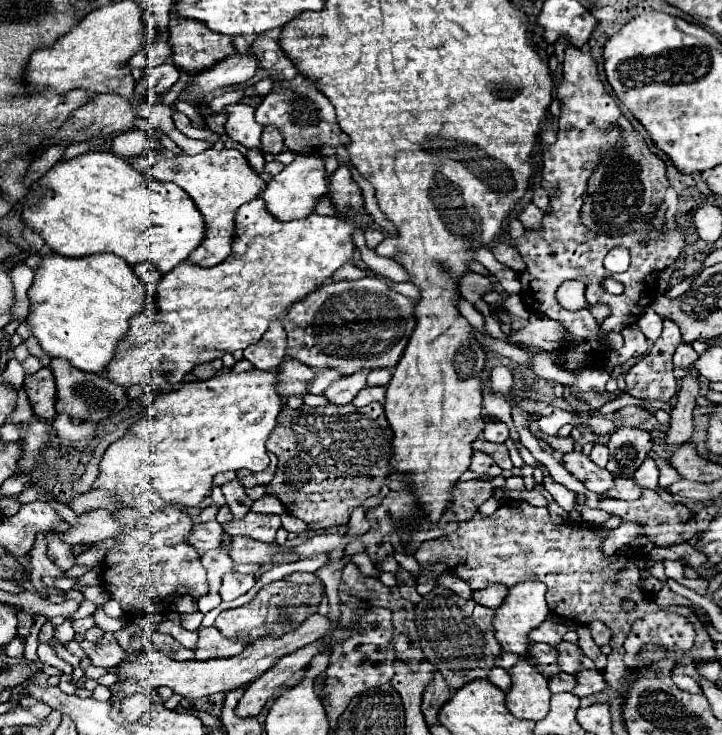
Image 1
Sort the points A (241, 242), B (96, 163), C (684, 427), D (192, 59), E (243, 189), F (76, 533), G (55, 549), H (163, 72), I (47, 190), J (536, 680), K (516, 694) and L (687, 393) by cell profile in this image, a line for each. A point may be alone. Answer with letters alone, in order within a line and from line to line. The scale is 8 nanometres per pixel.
A
B I
C L
D
E
F
G
H
J K

